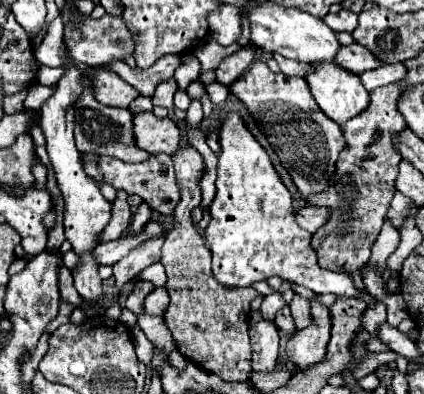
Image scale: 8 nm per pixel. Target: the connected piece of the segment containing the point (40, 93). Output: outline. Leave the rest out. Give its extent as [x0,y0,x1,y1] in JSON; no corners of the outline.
[24,83,56,111]

